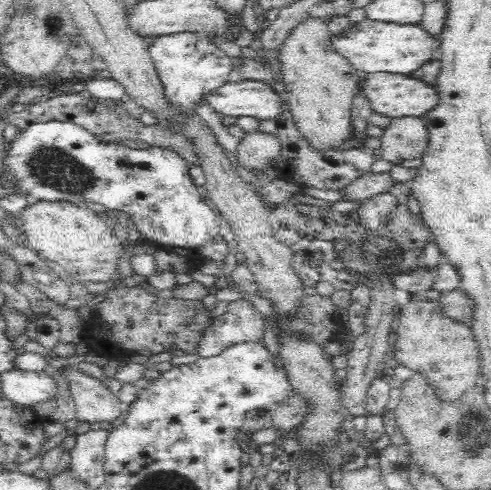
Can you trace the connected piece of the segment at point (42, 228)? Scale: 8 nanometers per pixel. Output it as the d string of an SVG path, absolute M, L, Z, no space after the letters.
M63 201L59 202L38 202L28 206L20 212L21 228L29 242L29 249L34 250L38 255L45 256L48 263L56 267L61 273L72 280L78 280L83 284L86 281L93 283L118 280L117 261L122 253L122 248L113 235L109 222L86 207L78 207Z

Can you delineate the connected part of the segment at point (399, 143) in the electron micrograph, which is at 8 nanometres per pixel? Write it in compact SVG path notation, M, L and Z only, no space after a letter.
M421 117L396 118L381 132L381 159L390 166L420 158L427 147L427 130Z

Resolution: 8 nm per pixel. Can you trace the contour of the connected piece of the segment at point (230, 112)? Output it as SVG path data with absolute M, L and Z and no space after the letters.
M241 80L227 82L209 90L202 100L221 118L248 116L262 120L279 113L280 98L284 99L264 82Z

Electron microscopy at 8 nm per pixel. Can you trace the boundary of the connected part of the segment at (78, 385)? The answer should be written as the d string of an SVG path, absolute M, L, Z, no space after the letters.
M70 365L66 367L70 369L66 377L68 377L68 381L70 381L70 391L72 391L72 398L75 403L76 419L82 420L82 422L88 422L88 424L92 424L93 422L114 423L116 418L120 418L120 416L124 414L120 407L121 402L112 394L112 391L106 385L85 374L75 372Z

